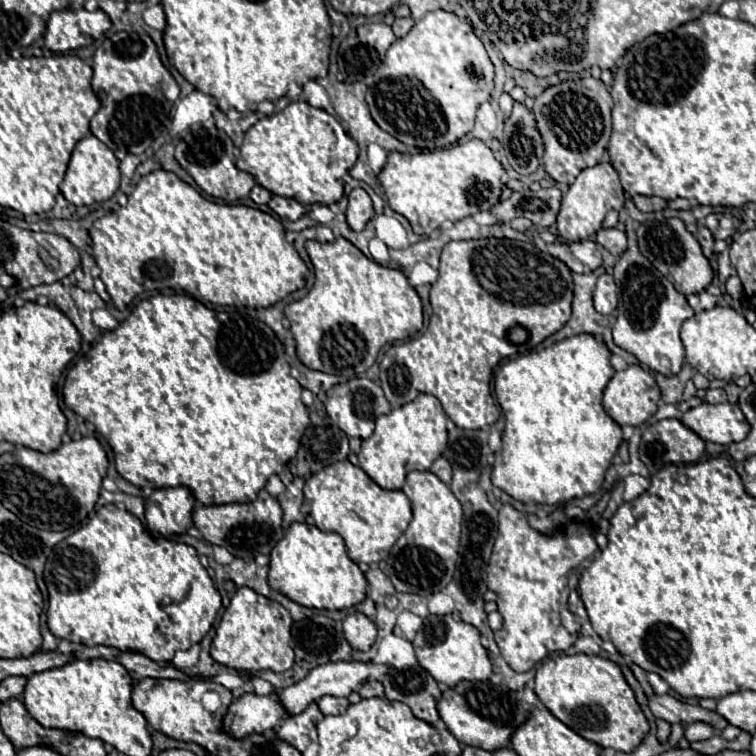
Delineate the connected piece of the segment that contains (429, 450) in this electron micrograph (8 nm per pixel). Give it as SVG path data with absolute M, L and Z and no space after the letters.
M417 395L415 401L393 409L389 415L377 419L377 427L369 439L361 443L359 467L381 487L401 489L405 475L411 471L427 471L435 459L441 457L447 445L447 415L433 395Z

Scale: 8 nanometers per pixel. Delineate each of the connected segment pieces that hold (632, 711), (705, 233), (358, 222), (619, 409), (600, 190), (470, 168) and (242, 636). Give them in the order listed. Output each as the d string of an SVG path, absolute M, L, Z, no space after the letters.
M551 655L537 667L535 693L559 721L601 747L631 753L649 733L649 721L633 689L627 685L621 667L611 659L597 655Z
M699 225L697 233L701 233L701 235L697 237L697 241L699 241L701 247L703 247L703 255L705 255L705 257L711 257L711 255L713 255L713 235L709 233L709 229L707 229L705 225Z
M353 189L349 193L349 207L345 211L347 223L353 231L363 231L365 225L375 217L373 201L365 189Z
M629 365L625 371L617 371L613 375L613 379L609 381L609 385L605 387L603 407L605 407L607 415L621 427L623 425L637 427L655 415L659 399L661 399L661 389L659 389L655 377L647 371L643 371L639 365Z
M601 163L591 169L585 169L569 187L569 191L563 195L561 209L557 215L557 235L567 241L583 241L593 237L601 229L609 207L615 205L615 209L619 211L623 207L623 201L625 201L623 187L611 163Z
M471 139L429 153L389 153L379 183L385 189L389 207L411 223L413 233L429 235L445 221L459 221L477 211L489 211L499 203L503 175L505 169L493 151L481 139Z
M241 587L229 607L225 609L213 637L211 657L239 673L243 671L287 671L295 661L295 653L289 645L291 639L291 615L283 605L271 601L249 587Z

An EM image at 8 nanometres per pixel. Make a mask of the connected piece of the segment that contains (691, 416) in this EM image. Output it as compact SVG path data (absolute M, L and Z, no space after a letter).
M703 401L701 405L689 409L681 421L701 439L721 445L743 441L751 429L741 409L731 403L711 405Z

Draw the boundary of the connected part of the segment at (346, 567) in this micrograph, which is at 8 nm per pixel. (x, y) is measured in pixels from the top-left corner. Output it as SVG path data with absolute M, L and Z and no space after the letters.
M293 523L271 551L269 567L271 589L303 607L339 611L363 603L367 595L367 577L347 557L343 539L337 533L323 533L315 525Z

